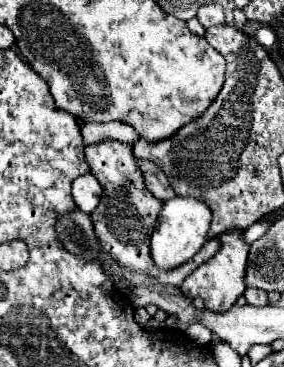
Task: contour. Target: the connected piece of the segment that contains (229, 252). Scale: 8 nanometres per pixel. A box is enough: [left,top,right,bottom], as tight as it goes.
[180,230,250,312]

